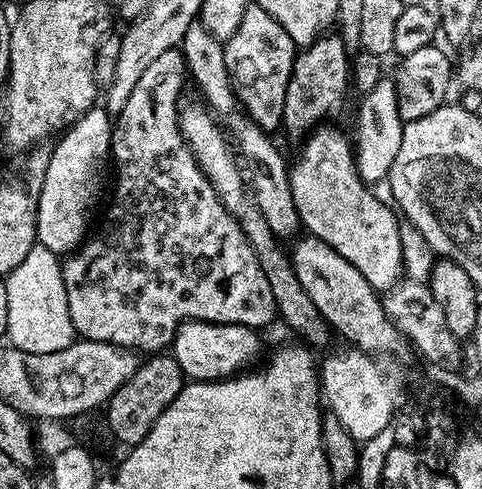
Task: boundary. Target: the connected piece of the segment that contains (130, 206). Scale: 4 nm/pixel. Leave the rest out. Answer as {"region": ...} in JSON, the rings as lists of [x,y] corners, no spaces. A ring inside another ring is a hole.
{"region":[[[172,48],[166,50],[143,72],[142,77],[134,86],[134,91],[130,94],[130,99],[127,99],[125,107],[123,107],[119,116],[115,118],[112,127],[112,151],[110,154],[111,164],[116,164],[116,186],[112,189],[112,206],[104,213],[104,222],[100,225],[100,230],[96,234],[93,232],[75,251],[67,254],[62,261],[62,279],[66,287],[66,299],[68,300],[68,310],[70,311],[70,319],[72,326],[76,329],[77,334],[86,341],[105,341],[108,344],[116,344],[118,347],[135,350],[140,355],[156,355],[161,351],[167,350],[171,346],[172,341],[175,339],[176,332],[179,325],[184,321],[208,321],[210,324],[242,324],[248,328],[257,331],[263,330],[263,325],[268,325],[273,320],[277,320],[278,314],[276,312],[276,304],[274,303],[274,295],[270,295],[270,283],[266,283],[266,275],[262,273],[262,263],[258,263],[258,255],[254,251],[254,247],[250,247],[250,243],[246,239],[246,235],[240,230],[240,225],[237,221],[228,215],[226,207],[218,199],[218,195],[214,191],[212,184],[206,179],[206,175],[198,167],[198,163],[194,159],[192,152],[188,150],[188,145],[184,142],[184,136],[180,130],[180,114],[178,112],[178,102],[181,100],[180,88],[183,87],[184,81],[186,82],[186,68],[184,56],[179,48]]]}

